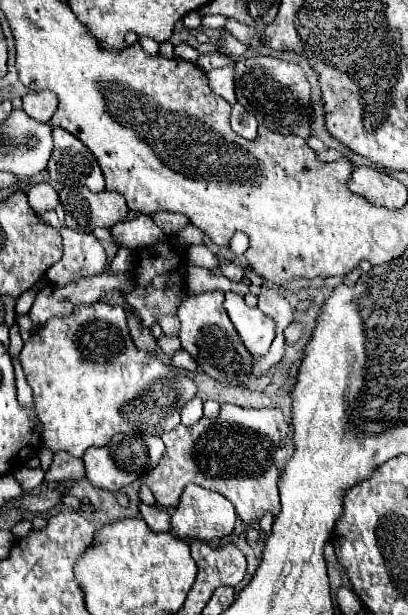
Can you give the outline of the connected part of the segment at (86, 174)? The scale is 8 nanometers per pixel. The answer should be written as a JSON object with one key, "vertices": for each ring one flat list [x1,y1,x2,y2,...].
{"vertices":[[54,127,52,135,54,151,48,163,50,177,64,185,84,185,90,191,102,191,104,175,90,149,60,127]]}

